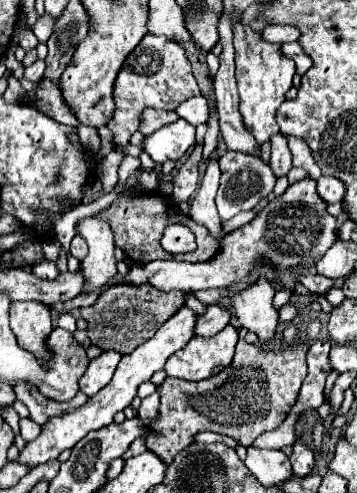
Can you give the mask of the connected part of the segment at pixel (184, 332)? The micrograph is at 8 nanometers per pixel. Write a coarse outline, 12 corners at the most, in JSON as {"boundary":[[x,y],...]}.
{"boundary":[[182,307],[152,339],[124,355],[112,381],[72,413],[48,419],[26,467],[56,459],[112,423],[144,381],[192,339]]}

